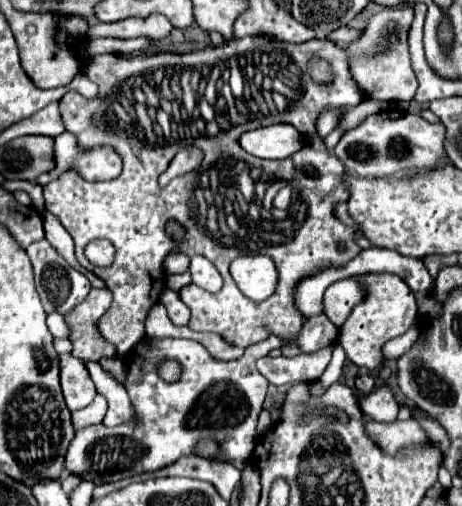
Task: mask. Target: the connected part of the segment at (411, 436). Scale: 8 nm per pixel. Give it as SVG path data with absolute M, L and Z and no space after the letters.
M414 419L396 421L396 423L392 423L392 425L368 421L366 429L368 429L370 437L372 437L388 455L394 455L394 451L400 449L400 447L418 445L418 443L428 441L426 433L418 427L418 423L416 423Z

